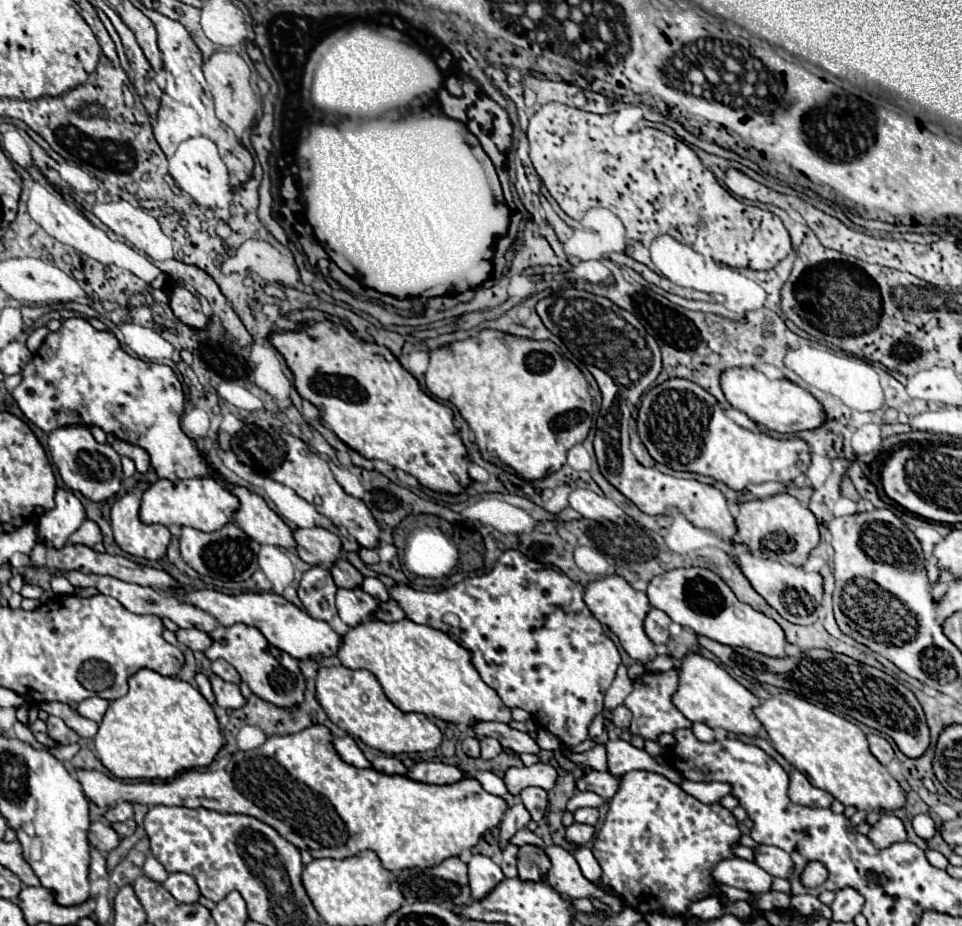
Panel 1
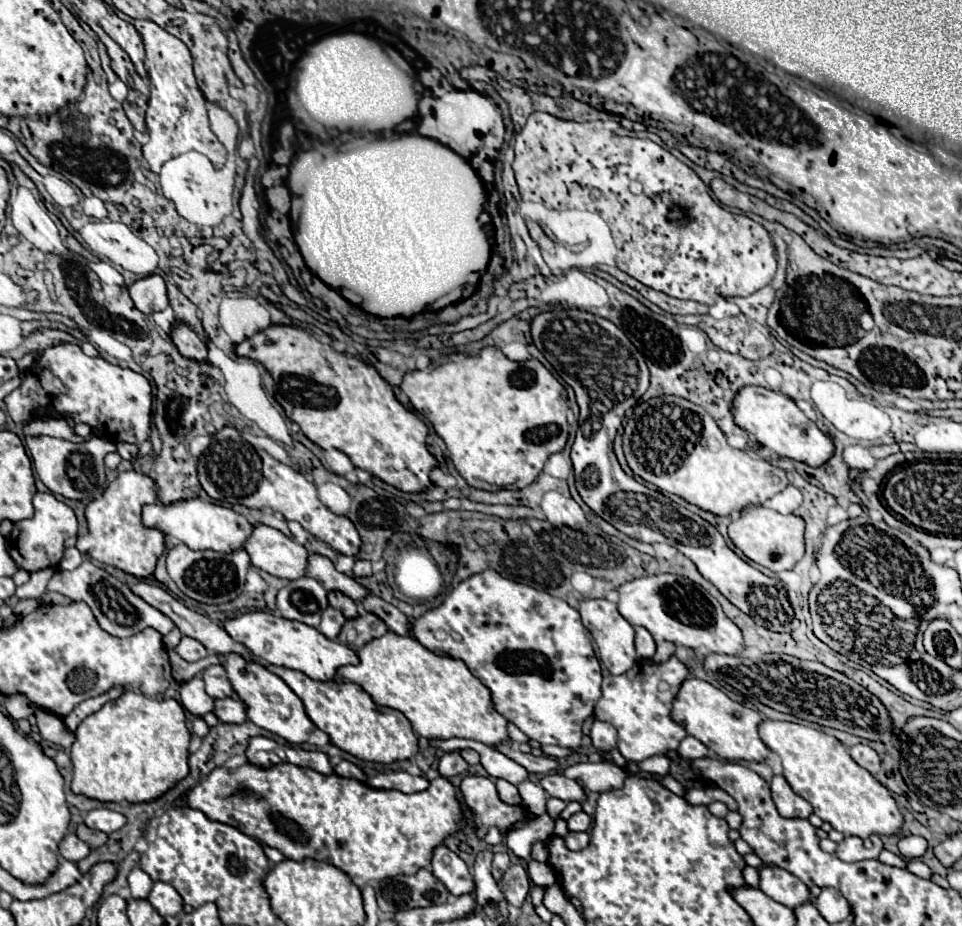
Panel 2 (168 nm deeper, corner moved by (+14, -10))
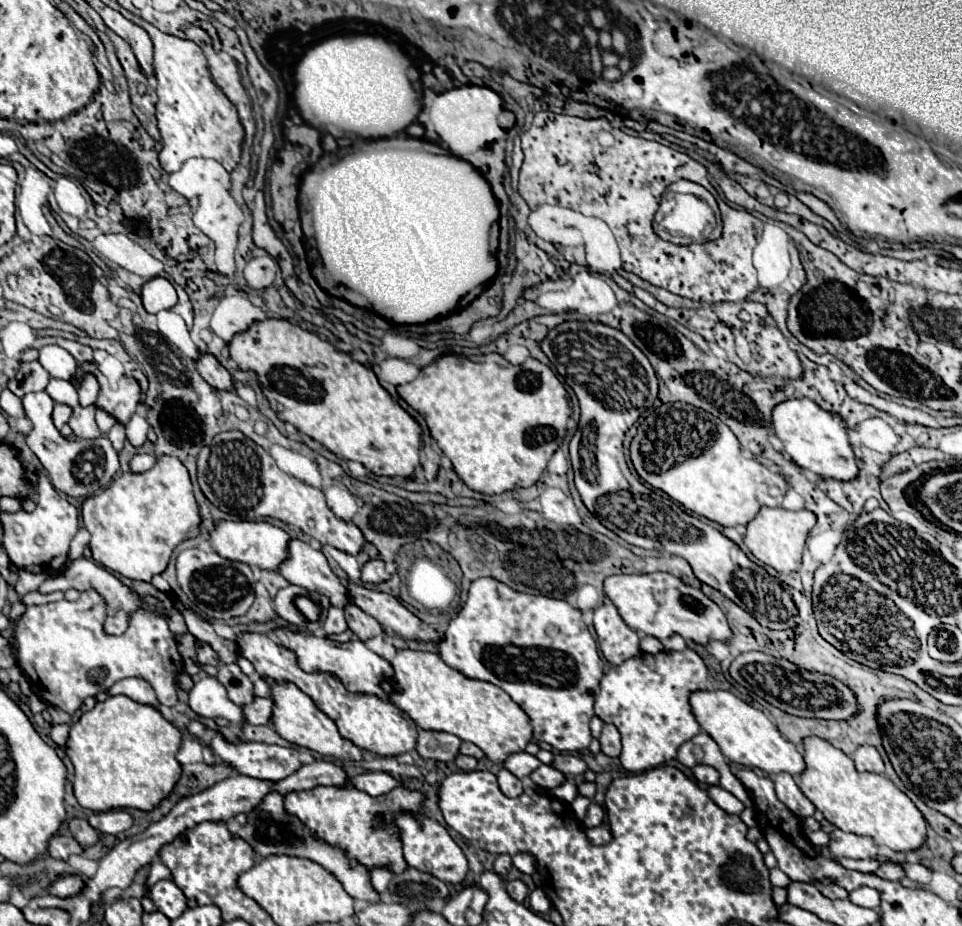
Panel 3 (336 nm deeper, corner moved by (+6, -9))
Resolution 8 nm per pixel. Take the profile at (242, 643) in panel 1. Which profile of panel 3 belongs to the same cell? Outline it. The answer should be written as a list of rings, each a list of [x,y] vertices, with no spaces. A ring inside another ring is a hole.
[[[268,680],[270,686],[270,694],[274,700],[274,708],[272,708],[272,716],[270,716],[270,724],[274,726],[274,730],[288,742],[296,744],[296,746],[304,746],[310,748],[318,754],[324,756],[334,756],[334,758],[342,758],[342,760],[362,760],[364,752],[354,746],[350,740],[344,740],[338,734],[336,724],[316,708],[316,704],[312,702],[310,696],[306,696],[296,684],[292,682],[276,682],[276,680]]]

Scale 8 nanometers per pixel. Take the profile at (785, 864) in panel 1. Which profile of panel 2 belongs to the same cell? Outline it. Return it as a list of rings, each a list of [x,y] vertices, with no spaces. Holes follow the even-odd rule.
[[[764,867],[760,869],[760,889],[772,897],[774,901],[780,901],[782,905],[788,905],[790,909],[796,909],[810,901],[810,889],[792,873],[778,869],[778,867]]]

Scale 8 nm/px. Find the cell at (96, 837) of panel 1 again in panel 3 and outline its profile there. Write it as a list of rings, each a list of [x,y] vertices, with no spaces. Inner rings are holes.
[[[58,834],[50,840],[50,846],[48,846],[48,852],[52,858],[60,858],[60,860],[68,860],[70,854],[82,854],[84,848],[76,842],[76,838],[72,836],[64,836],[64,834]]]

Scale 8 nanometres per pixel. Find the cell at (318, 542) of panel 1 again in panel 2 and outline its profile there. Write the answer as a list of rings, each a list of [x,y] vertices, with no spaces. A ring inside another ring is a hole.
[[[316,553],[310,555],[310,559],[308,559],[306,575],[316,579],[326,591],[340,591],[340,593],[352,597],[352,601],[356,601],[356,603],[362,601],[364,597],[368,597],[368,593],[370,593],[366,587],[362,587],[360,583],[356,583],[348,575],[336,571],[328,557],[322,557]]]

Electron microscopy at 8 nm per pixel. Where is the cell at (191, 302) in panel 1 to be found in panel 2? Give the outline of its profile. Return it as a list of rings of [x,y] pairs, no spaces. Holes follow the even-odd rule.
[[[176,323],[172,329],[172,341],[178,347],[178,351],[186,357],[186,359],[194,359],[194,361],[208,361],[208,347],[200,341],[200,337],[188,329],[186,325]]]

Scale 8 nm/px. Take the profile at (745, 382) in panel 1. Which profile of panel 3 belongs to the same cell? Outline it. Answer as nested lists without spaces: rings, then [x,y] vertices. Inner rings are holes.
[[[808,398],[784,400],[774,406],[772,410],[772,428],[776,436],[782,440],[784,452],[790,458],[818,476],[834,478],[834,480],[852,480],[858,474],[858,464],[852,452],[852,446],[846,436],[846,424],[840,416],[830,414],[818,408]]]

